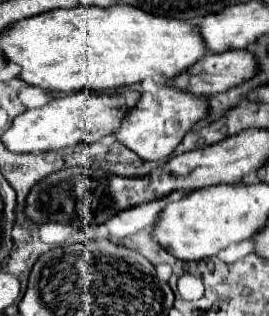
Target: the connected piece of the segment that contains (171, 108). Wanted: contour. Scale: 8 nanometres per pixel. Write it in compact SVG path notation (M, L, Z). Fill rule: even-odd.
M167 84L153 94L143 92L135 108L131 108L129 116L125 116L121 128L117 128L113 136L119 144L127 146L143 160L165 160L173 154L177 144L197 124L197 120L203 120L205 116L207 116L207 98L181 92Z

